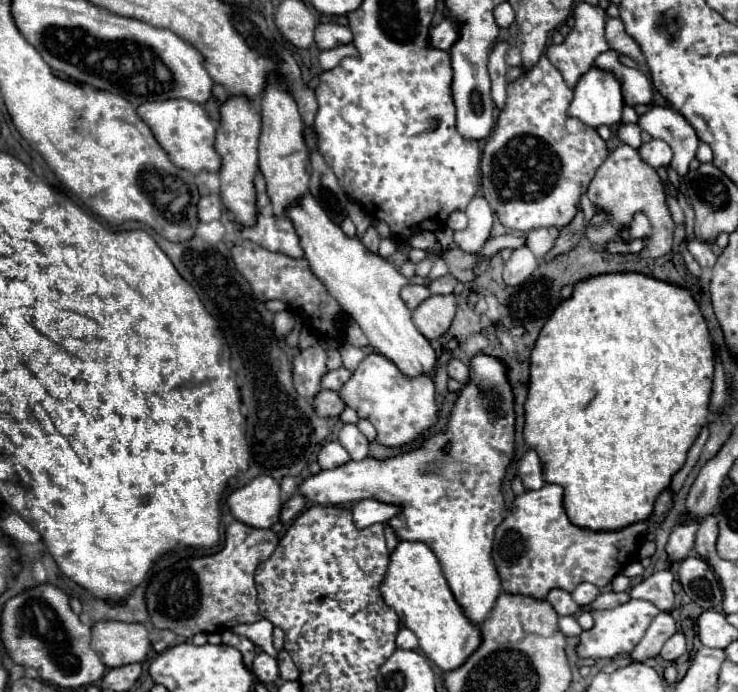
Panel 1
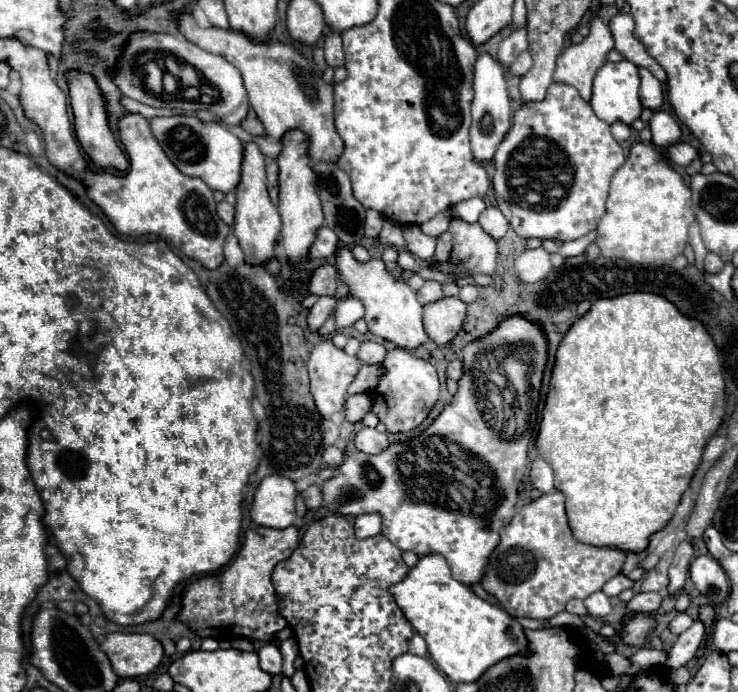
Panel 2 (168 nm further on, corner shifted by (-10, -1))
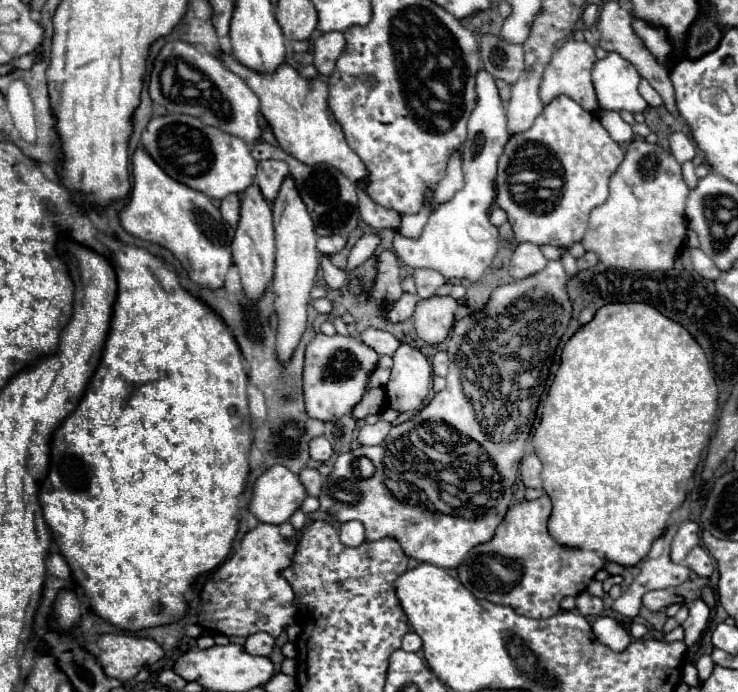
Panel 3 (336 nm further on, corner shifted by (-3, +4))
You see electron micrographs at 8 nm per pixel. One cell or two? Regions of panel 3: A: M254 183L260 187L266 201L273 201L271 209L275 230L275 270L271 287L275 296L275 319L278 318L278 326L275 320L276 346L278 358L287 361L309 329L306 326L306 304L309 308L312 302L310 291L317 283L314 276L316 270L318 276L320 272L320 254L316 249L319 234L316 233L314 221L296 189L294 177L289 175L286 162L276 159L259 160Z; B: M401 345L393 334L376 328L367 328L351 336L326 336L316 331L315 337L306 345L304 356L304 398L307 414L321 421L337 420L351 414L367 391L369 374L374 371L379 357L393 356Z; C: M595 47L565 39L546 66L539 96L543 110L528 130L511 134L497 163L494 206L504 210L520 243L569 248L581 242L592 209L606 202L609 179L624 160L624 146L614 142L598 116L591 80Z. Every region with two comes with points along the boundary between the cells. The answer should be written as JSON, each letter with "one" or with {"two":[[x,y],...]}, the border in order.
{"A":{"two":[[288,175],[281,181],[273,201]]},"B":{"two":[[355,336],[367,346],[379,356]]},"C":{"two":[[544,105],[556,95],[567,94],[591,112]]}}

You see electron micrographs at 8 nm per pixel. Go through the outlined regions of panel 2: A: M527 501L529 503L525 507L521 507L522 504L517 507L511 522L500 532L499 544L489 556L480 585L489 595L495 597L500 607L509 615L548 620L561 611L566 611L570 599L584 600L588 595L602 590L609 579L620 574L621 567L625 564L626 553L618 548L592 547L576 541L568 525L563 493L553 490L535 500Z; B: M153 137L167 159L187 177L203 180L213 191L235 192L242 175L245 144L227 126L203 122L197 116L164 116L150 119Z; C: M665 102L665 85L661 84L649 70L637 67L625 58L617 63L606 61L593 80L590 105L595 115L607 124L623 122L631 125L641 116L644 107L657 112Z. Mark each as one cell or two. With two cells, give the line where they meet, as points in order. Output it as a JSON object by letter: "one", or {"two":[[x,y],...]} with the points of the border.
{"A":"one","B":"one","C":{"two":[[640,68],[638,70],[638,94],[643,107]]}}

